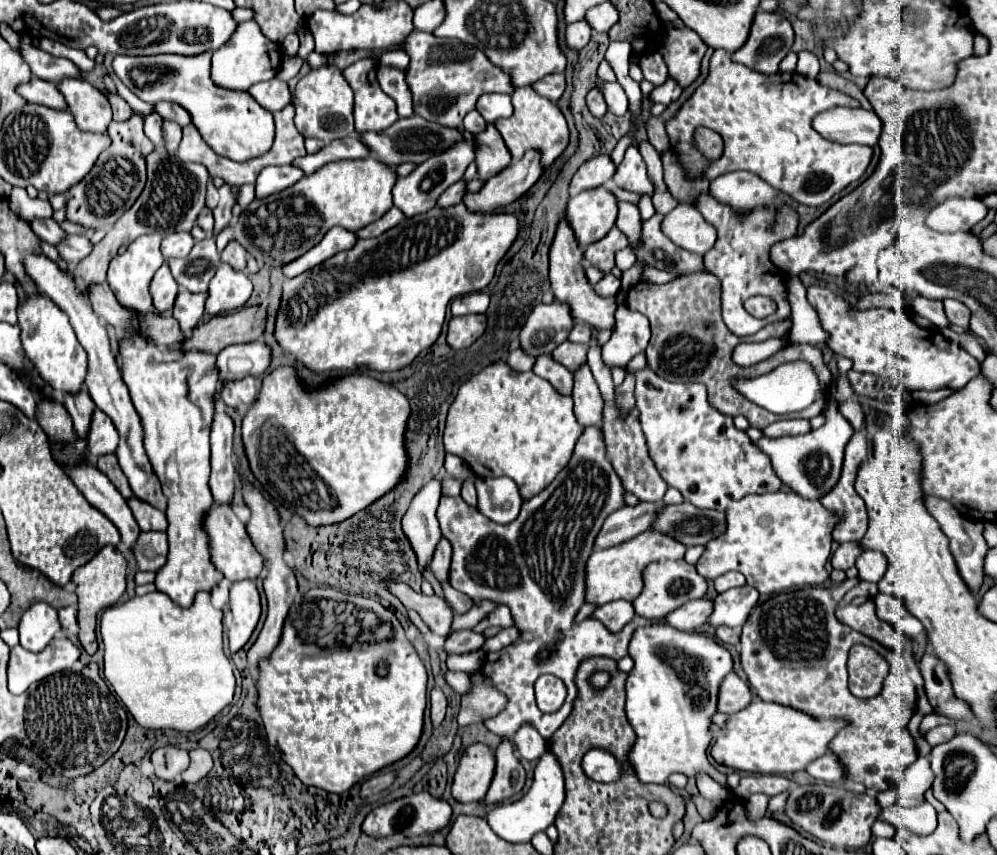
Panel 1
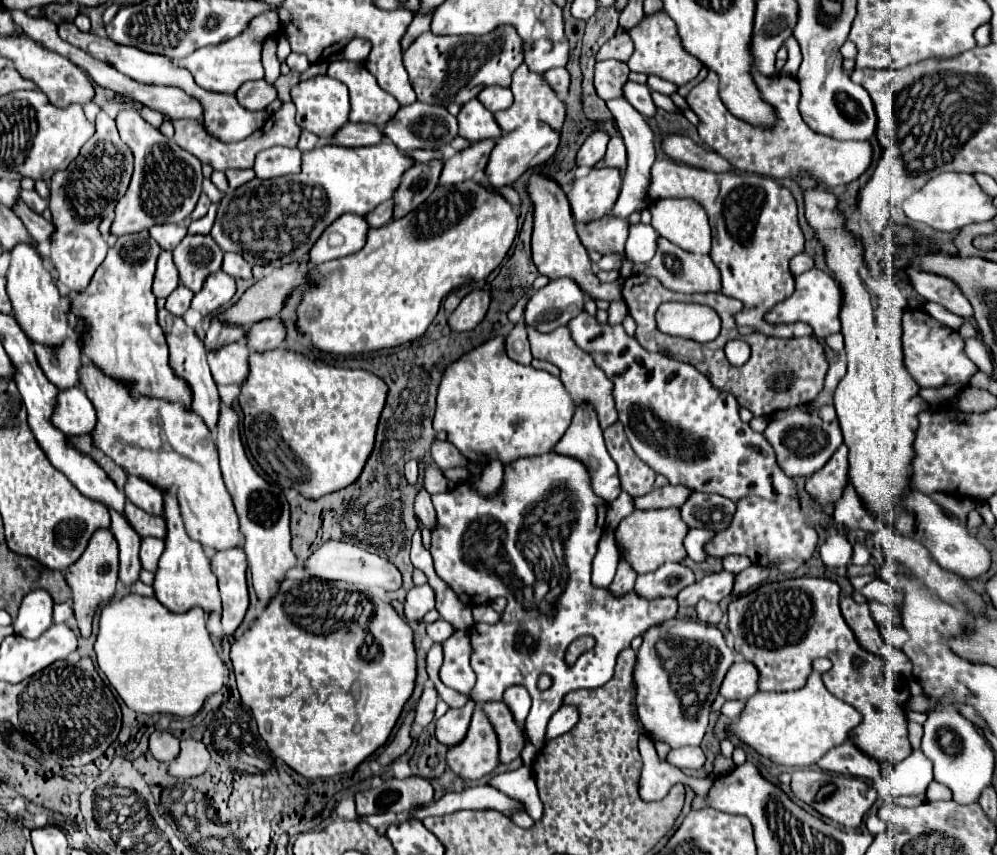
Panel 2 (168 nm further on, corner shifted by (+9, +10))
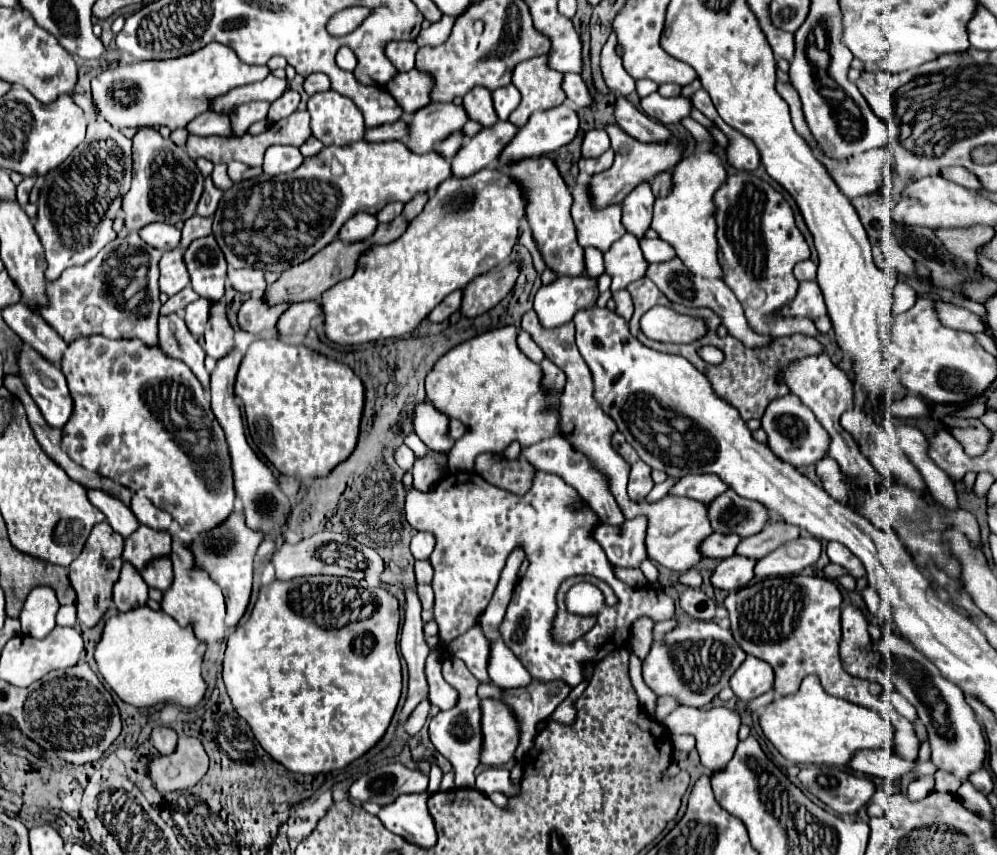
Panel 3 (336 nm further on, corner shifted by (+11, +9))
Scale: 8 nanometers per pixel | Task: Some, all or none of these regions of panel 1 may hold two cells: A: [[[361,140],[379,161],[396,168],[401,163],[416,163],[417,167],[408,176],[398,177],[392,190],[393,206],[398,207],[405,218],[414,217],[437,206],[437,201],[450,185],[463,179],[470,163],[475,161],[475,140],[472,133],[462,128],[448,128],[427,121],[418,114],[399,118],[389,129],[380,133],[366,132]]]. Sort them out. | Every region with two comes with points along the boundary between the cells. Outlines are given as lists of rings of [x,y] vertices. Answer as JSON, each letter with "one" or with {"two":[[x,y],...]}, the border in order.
{"A":{"two":[[463,130],[463,140],[443,152],[430,156],[417,165]]}}

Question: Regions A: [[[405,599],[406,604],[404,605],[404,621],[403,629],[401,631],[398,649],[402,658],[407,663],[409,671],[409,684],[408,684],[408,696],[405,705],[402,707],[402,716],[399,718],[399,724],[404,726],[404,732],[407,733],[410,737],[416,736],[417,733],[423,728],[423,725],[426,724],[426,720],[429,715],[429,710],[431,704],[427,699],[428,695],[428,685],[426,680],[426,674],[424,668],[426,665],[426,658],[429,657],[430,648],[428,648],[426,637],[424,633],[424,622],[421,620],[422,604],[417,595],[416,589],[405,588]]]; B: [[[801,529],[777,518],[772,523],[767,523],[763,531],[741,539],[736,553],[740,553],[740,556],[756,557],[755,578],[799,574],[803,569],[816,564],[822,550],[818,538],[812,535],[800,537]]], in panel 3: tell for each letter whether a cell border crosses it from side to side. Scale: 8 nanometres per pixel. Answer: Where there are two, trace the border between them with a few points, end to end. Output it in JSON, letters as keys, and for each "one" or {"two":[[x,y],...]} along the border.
{"A":{"two":[[426,699],[423,699],[410,712],[403,725]]},"B":{"two":[[799,537],[776,547],[757,561]]}}

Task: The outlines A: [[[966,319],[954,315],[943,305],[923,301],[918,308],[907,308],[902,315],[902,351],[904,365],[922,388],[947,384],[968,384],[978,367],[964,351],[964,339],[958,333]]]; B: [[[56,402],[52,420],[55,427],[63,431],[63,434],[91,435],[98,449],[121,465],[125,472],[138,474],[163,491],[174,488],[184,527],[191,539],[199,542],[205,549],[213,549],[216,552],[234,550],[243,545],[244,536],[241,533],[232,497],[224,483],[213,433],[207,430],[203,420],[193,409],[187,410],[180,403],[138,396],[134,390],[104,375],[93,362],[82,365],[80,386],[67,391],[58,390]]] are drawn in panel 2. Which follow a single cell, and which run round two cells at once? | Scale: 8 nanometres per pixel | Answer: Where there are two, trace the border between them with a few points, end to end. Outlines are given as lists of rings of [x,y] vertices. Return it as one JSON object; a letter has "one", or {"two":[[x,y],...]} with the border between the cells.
{"A":{"two":[[920,305],[933,318],[957,331]]},"B":{"two":[[81,385],[96,413],[96,424],[90,434]]}}

